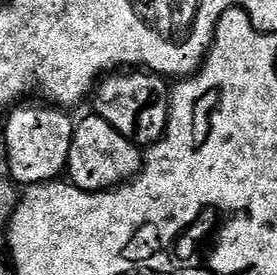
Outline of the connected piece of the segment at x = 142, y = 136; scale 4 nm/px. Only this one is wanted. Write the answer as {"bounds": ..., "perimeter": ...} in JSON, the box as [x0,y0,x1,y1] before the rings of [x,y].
{"bounds":[93,70,170,148],"perimeter":[[[143,70],[110,73],[99,81],[93,98],[93,113],[109,122],[118,134],[139,148],[152,147],[168,128],[170,86],[160,75]]]}

